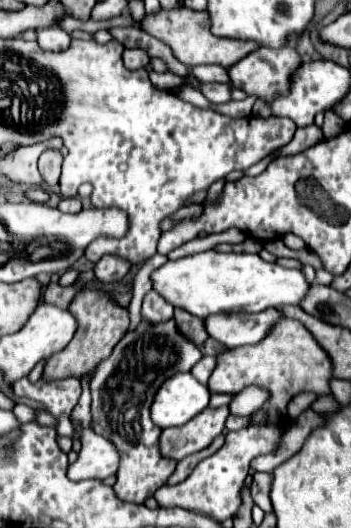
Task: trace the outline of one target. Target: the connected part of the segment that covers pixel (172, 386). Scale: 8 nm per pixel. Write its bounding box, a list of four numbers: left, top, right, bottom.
[150,372,210,428]

